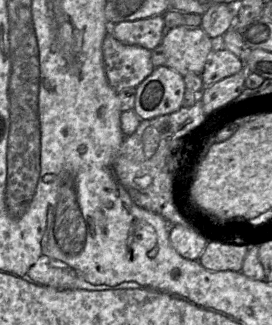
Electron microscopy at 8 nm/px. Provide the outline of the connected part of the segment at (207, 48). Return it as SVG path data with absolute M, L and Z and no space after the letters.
M178 26L170 29L162 38L165 66L183 77L201 74L206 61L213 51L213 39L199 27Z

